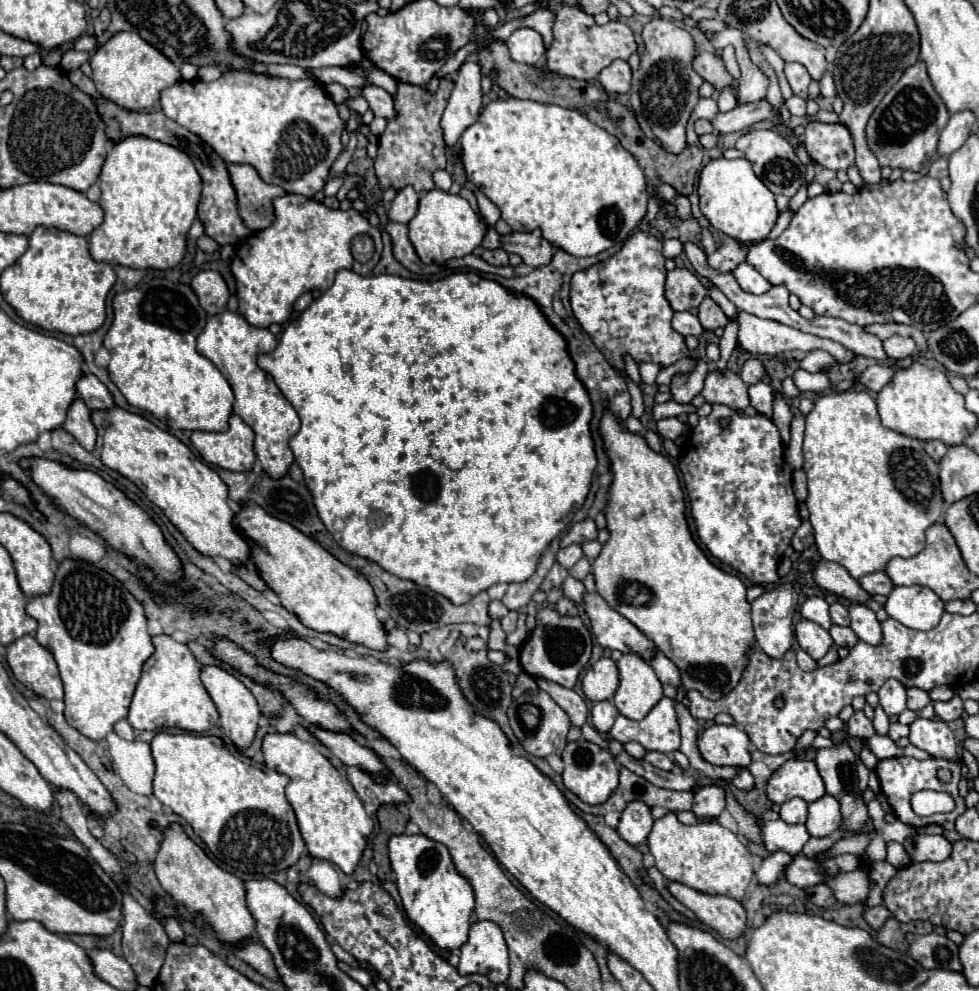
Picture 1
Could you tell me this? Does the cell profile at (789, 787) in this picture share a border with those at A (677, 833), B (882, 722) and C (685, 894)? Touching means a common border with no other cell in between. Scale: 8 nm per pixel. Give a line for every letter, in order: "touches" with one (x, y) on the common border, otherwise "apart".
A: apart
B: apart
C: apart

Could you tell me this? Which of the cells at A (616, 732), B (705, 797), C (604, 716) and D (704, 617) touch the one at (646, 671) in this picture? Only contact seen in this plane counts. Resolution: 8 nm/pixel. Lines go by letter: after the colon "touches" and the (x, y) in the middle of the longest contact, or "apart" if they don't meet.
A: touches (644, 716)
B: apart
C: touches (615, 706)
D: apart

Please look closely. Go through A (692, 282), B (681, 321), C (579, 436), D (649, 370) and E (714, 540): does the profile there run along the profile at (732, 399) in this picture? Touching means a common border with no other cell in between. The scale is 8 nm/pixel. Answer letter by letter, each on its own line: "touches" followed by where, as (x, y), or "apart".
A: apart
B: apart
C: apart
D: apart
E: touches (725, 406)

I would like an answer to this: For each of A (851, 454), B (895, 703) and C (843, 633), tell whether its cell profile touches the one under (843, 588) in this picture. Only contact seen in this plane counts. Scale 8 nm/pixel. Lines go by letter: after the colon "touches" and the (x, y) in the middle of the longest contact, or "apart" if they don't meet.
A: touches (841, 566)
B: apart
C: apart

